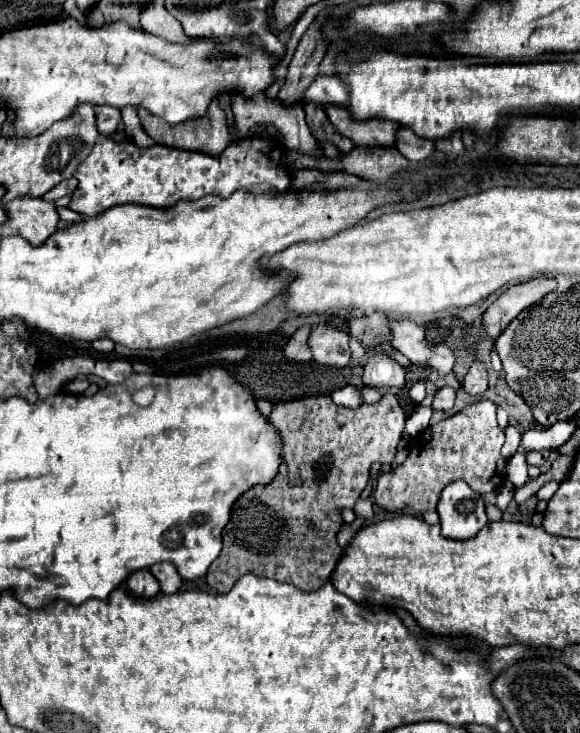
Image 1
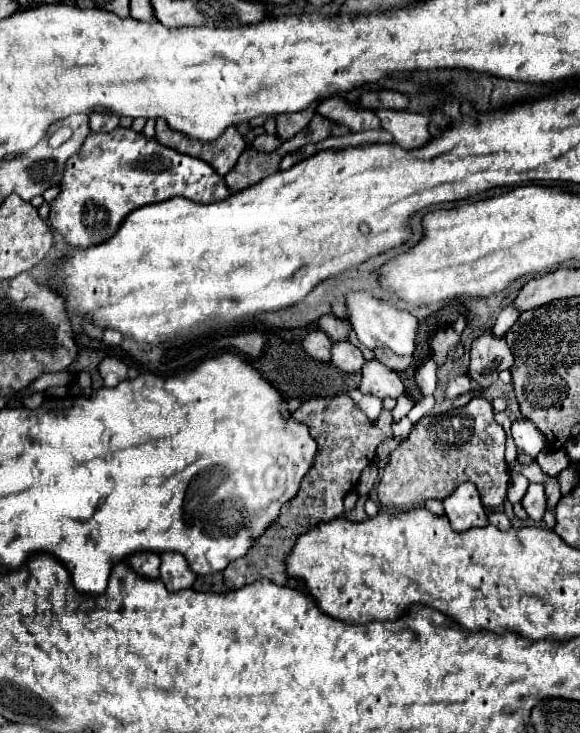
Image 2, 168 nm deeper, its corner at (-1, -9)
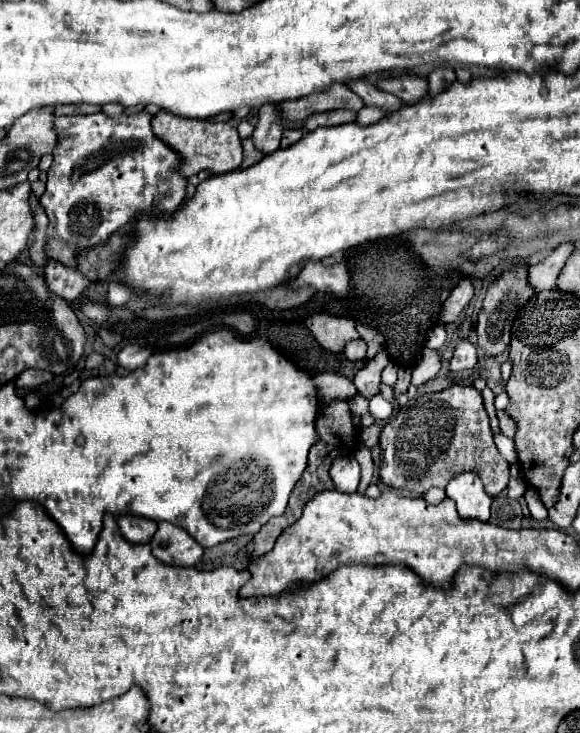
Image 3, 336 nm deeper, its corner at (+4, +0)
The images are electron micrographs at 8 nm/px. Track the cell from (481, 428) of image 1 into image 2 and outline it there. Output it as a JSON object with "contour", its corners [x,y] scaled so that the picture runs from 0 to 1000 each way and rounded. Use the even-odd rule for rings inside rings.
{"contour":[[[817,542],[803,555],[793,555],[793,558],[762,563],[762,566],[738,566],[738,569],[724,572],[717,583],[710,583],[703,599],[693,602],[683,610],[683,615],[672,621],[672,632],[662,640],[662,648],[659,648],[655,662],[648,667],[652,683],[659,692],[707,694],[707,692],[731,689],[731,683],[738,683],[738,681],[766,683],[769,678],[779,675],[779,670],[793,659],[814,656],[824,664],[824,673],[828,673],[834,692],[855,694],[859,689],[869,686],[876,656],[879,656],[876,634],[869,626],[869,610],[872,610],[872,591],[852,574],[848,553],[834,542]]]}

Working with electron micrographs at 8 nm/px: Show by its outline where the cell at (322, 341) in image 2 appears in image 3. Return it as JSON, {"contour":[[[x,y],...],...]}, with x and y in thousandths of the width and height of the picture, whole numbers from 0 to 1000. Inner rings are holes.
{"contour":[[[540,428],[526,437],[526,442],[543,458],[543,464],[567,480],[588,480],[598,467],[619,461],[612,437],[595,434],[595,431]]]}

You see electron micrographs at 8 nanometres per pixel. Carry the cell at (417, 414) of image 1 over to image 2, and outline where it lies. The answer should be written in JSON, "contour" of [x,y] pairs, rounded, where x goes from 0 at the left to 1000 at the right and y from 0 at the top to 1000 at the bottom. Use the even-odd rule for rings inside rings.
{"contour":[[[728,542],[728,544],[710,555],[710,561],[703,563],[703,572],[710,574],[710,580],[717,580],[728,569],[741,566],[745,558],[748,558],[748,542]]]}

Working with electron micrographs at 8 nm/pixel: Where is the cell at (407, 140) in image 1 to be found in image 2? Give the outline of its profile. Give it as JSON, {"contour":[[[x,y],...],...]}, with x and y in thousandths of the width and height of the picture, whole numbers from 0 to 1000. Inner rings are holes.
{"contour":[[[655,149],[648,151],[648,157],[659,165],[659,176],[669,179],[693,203],[703,203],[703,206],[721,203],[741,192],[738,160],[724,154]]]}

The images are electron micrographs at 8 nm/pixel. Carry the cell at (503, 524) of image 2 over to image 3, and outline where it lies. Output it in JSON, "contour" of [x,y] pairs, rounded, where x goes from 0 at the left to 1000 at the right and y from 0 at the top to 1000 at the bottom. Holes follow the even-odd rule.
{"contour":[[[874,677],[850,679],[847,707],[843,707],[847,715],[871,718],[871,720],[898,720],[898,709],[902,709],[902,698],[891,682],[881,682]]]}

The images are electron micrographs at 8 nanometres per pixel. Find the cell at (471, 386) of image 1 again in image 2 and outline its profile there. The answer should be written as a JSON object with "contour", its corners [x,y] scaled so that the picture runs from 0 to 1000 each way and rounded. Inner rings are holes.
{"contour":[[[838,452],[814,468],[807,509],[810,517],[828,531],[838,531],[859,520],[859,503],[879,503],[879,501],[883,501],[883,482],[869,460],[855,462],[845,452]]]}

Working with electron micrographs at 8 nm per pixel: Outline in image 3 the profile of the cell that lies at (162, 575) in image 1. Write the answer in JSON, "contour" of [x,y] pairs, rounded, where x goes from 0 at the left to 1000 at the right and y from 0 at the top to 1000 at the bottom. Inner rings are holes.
{"contour":[[[278,712],[257,742],[271,764],[312,775],[340,772],[353,753],[336,734],[329,734],[316,720],[295,712]]]}

